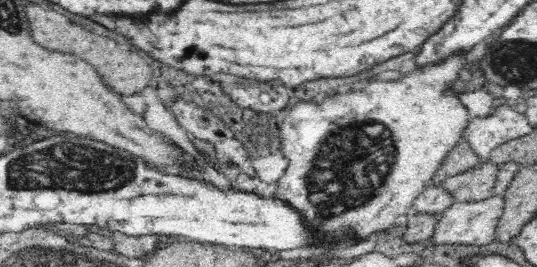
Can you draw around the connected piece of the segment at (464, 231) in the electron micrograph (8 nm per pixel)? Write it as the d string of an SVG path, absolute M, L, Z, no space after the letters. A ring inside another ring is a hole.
M493 194L487 199L473 201L455 201L448 210L442 212L441 221L431 237L436 243L461 243L465 245L483 245L498 239L499 221L503 217L506 199L503 195Z

